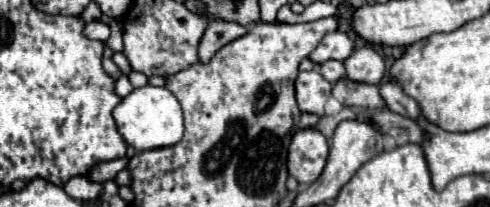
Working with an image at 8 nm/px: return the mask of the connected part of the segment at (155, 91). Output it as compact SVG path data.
M144 85L140 89L134 89L128 97L122 99L122 103L114 109L114 119L118 125L120 135L126 139L128 145L132 145L136 151L148 151L148 149L160 149L160 147L172 147L176 145L184 135L184 117L178 99L172 91L166 87L154 87Z

